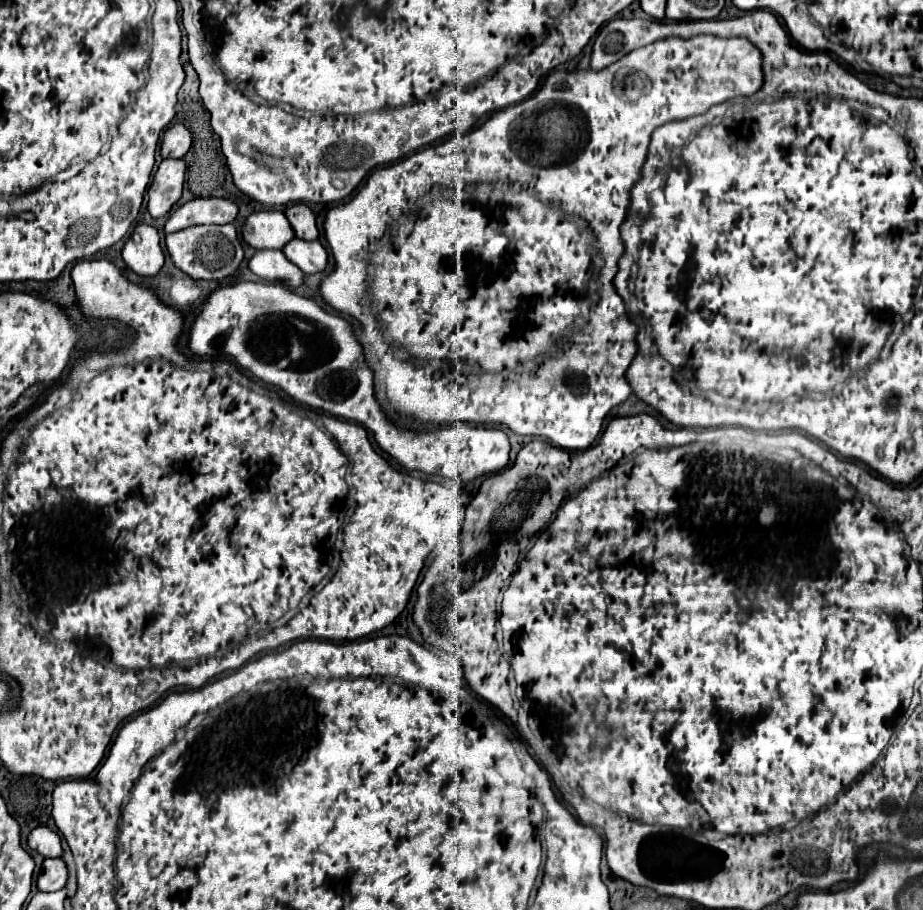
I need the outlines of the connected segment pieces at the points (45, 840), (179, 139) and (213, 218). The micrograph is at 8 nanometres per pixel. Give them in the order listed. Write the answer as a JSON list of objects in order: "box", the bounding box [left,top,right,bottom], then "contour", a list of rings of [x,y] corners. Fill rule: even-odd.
[{"box":[28,825,62,857],"contour":[[[40,825],[40,827],[30,831],[28,845],[30,845],[30,849],[38,851],[44,857],[60,857],[62,855],[60,835],[56,831],[52,831],[50,827],[46,827],[46,825]]]},{"box":[162,123,192,159],"contour":[[[176,123],[172,125],[166,133],[164,133],[164,139],[162,139],[162,157],[174,157],[174,159],[180,159],[188,153],[190,149],[190,143],[192,143],[192,135],[190,131],[182,125],[182,123]]]},{"box":[164,197,238,233],"contour":[[[222,197],[192,199],[172,211],[172,215],[164,225],[164,231],[174,233],[204,223],[232,223],[236,215],[238,215],[238,207],[230,199],[222,199]]]}]

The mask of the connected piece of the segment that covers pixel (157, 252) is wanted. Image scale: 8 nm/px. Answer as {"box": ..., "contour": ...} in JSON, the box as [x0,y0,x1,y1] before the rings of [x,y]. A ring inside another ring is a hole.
{"box":[122,223,164,275],"contour":[[[140,223],[122,249],[124,263],[138,275],[156,275],[164,265],[160,235],[152,225]]]}

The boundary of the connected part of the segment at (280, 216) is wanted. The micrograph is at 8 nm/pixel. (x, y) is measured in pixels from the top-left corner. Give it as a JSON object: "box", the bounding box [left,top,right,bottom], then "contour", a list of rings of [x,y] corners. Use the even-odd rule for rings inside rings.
{"box":[242,211,294,249],"contour":[[[256,211],[246,219],[242,237],[254,249],[282,249],[294,231],[282,211]]]}

